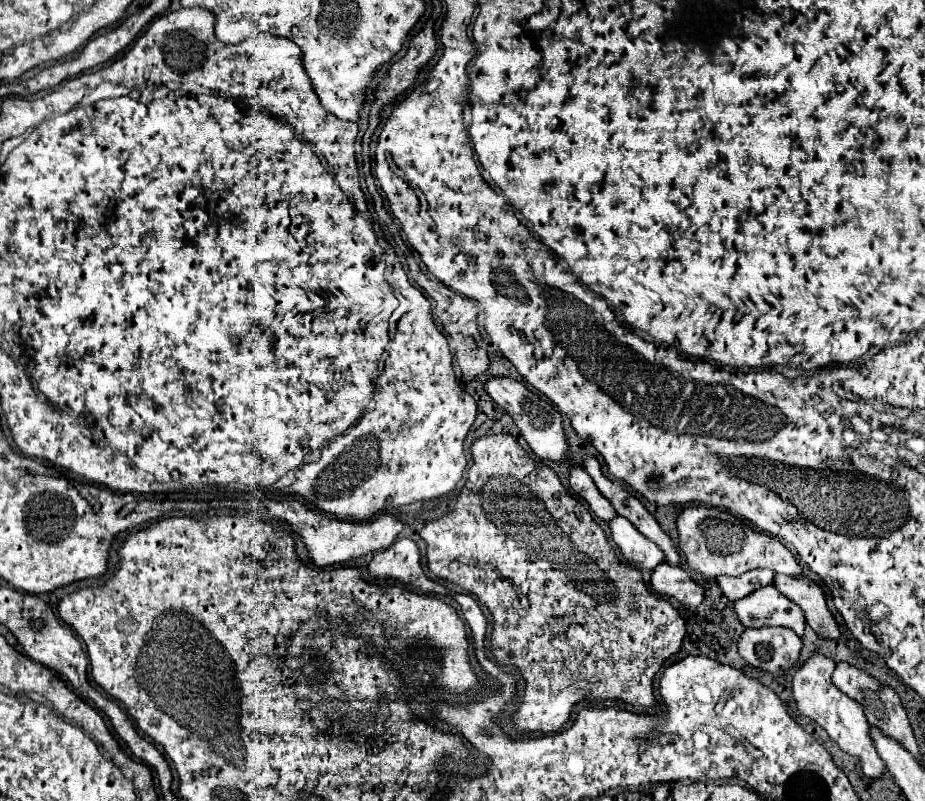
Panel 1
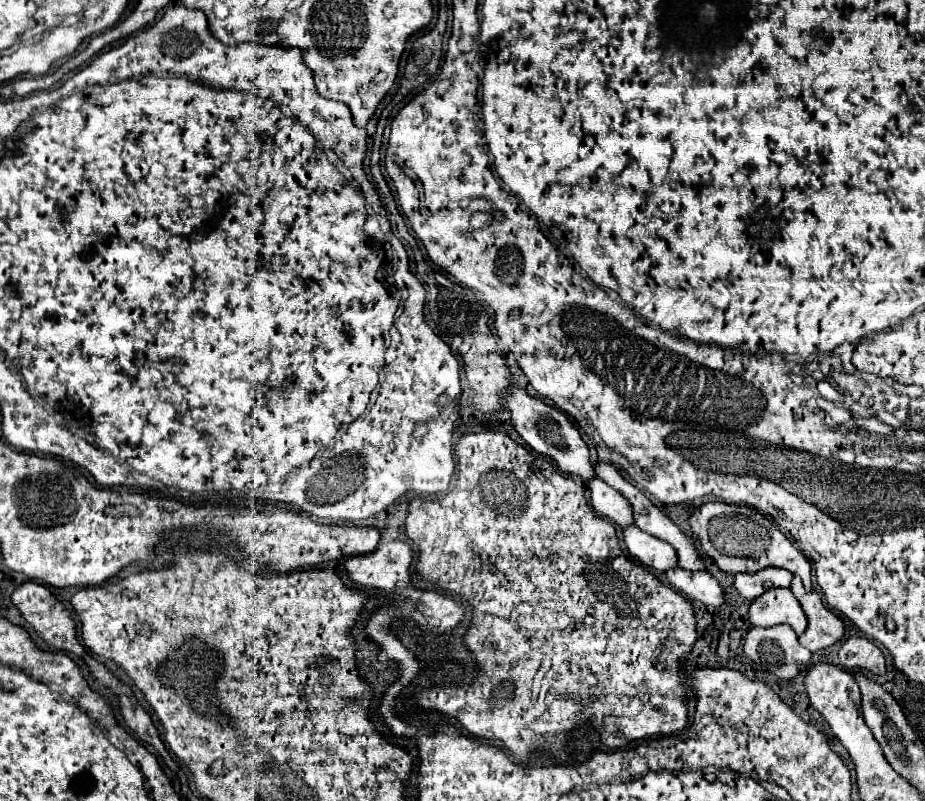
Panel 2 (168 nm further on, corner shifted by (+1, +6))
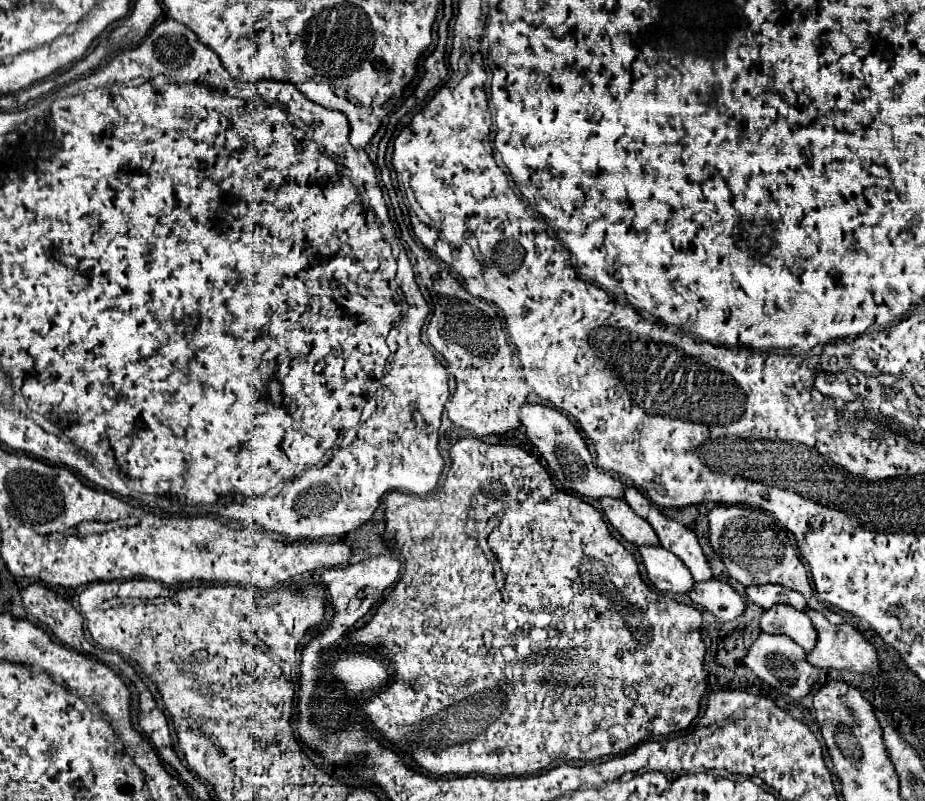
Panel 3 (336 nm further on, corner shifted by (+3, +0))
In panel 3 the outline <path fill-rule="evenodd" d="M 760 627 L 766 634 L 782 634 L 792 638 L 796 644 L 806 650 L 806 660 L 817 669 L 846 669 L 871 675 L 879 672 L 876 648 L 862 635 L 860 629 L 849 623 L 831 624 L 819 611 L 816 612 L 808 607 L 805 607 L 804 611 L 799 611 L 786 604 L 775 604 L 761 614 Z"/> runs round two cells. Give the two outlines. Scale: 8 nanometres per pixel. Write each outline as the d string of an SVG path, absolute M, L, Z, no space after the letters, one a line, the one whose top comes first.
M775 604L764 610L760 616L760 627L766 634L789 636L806 653L811 652L817 641L817 632L804 611L786 604Z
M805 607L804 614L809 617L817 632L817 641L811 652L806 653L806 660L817 669L846 669L859 673L875 675L879 672L878 654L874 645L868 641L860 629L849 623L835 625L821 612Z

